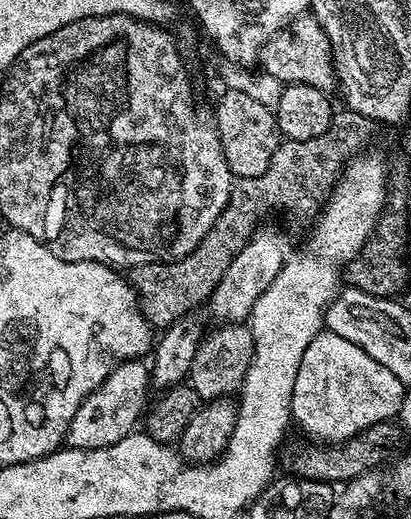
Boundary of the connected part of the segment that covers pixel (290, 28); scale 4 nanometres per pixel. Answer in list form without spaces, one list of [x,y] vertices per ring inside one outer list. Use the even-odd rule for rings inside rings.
[[[314,16],[294,18],[286,28],[271,37],[261,48],[258,65],[262,73],[284,84],[309,84],[328,92],[334,91],[337,86],[329,38]]]

